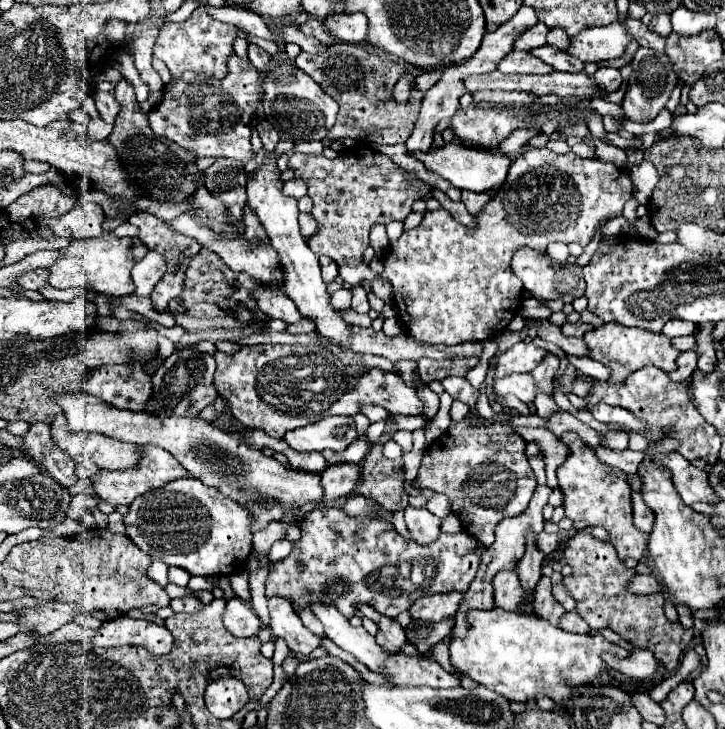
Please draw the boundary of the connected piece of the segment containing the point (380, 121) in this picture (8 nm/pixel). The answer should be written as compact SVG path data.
M338 42L330 46L326 52L320 52L318 56L300 52L300 56L296 58L296 66L304 70L308 76L312 76L318 84L348 84L348 100L336 98L340 104L340 112L338 112L336 124L328 132L330 140L340 140L340 138L364 140L366 138L366 142L376 142L376 144L398 144L408 140L420 112L422 92L416 90L416 84L414 84L408 102L398 104L392 98L392 90L396 82L406 74L406 68L402 64L382 58L378 54L372 54L364 50L362 46Z

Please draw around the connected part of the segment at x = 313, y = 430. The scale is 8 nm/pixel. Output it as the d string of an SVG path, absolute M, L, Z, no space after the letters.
M330 416L284 434L288 446L298 452L310 452L310 450L322 452L326 448L334 452L342 452L356 438L358 434L354 426L354 418L350 416Z

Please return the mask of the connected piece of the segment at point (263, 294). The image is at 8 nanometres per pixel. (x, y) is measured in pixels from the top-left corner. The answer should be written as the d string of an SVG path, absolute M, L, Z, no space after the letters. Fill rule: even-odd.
M262 286L262 288L256 288L252 294L254 294L254 300L258 300L258 308L264 314L270 314L272 318L282 318L288 324L294 324L302 318L296 304L282 290L272 290Z

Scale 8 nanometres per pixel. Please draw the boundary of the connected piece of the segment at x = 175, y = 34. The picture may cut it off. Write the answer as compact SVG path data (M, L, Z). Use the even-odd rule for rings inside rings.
M198 6L192 16L184 22L168 22L162 26L156 44L154 56L160 58L172 76L182 76L186 70L192 72L210 72L212 76L226 74L226 60L232 52L232 42L238 36L238 28L214 20L202 6Z

